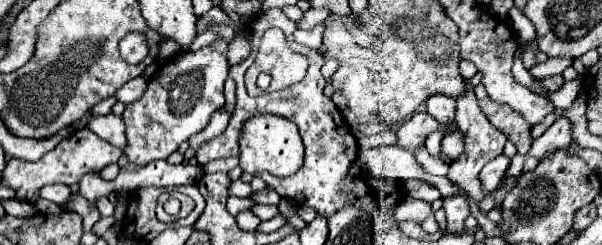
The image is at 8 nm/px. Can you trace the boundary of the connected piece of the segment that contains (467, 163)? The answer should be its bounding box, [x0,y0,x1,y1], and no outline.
[448,86,504,202]

